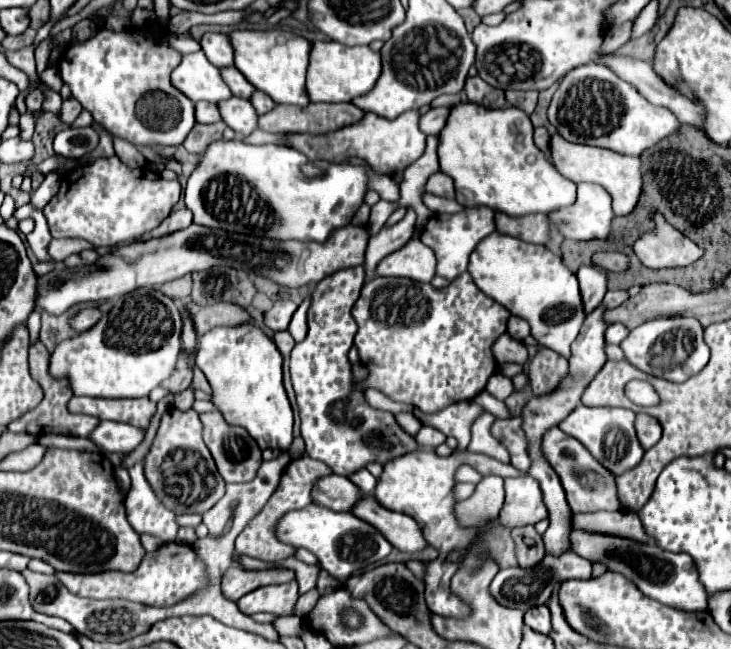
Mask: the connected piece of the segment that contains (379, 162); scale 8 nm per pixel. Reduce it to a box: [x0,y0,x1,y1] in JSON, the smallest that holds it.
[244,107,450,177]

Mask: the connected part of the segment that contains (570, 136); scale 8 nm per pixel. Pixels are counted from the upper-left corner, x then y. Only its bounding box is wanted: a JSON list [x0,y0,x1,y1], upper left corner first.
[548,63,680,155]

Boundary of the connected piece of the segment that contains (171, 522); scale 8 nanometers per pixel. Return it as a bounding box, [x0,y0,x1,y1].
[126,463,178,543]

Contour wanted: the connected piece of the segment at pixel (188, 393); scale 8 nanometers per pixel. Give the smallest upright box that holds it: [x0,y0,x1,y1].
[174,387,194,409]

